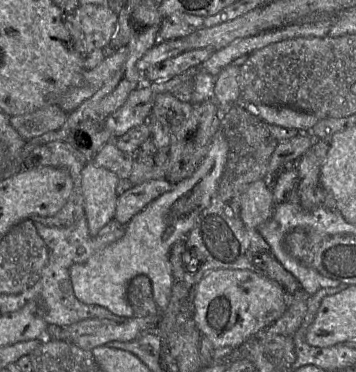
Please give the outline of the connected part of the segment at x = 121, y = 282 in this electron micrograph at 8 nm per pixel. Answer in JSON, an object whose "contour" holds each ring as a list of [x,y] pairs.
{"contour":[[[221,128],[216,132],[211,148],[202,160],[193,175],[174,188],[162,194],[148,204],[141,212],[136,214],[126,224],[124,235],[117,241],[110,243],[92,255],[85,263],[73,264],[70,267],[70,278],[75,296],[87,305],[101,306],[115,315],[127,318],[134,317],[133,309],[129,304],[126,293],[130,281],[138,275],[146,275],[152,284],[153,299],[159,311],[167,308],[173,285],[172,265],[170,262],[170,249],[174,243],[186,237],[193,229],[198,217],[204,209],[210,206],[212,198],[218,195],[219,182],[223,176],[228,156],[228,143]]]}

